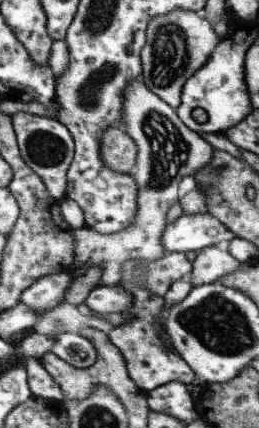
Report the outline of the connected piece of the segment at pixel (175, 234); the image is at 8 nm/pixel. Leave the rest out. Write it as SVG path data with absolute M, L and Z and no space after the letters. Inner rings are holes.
M208 213L178 216L165 225L160 242L166 253L187 253L210 245L224 245L234 237L233 232Z

